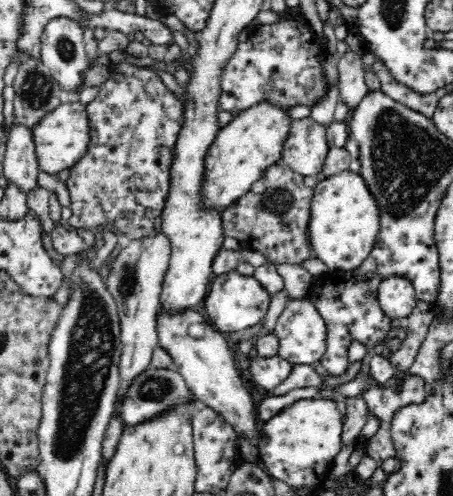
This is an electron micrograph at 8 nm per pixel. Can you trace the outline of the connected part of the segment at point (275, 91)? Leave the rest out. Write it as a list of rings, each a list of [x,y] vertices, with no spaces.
[[[293,20],[260,25],[249,31],[246,41],[239,43],[222,76],[219,106],[231,115],[239,115],[259,101],[274,101],[280,105],[315,106],[331,86],[323,61],[328,51],[315,30],[295,30]]]

